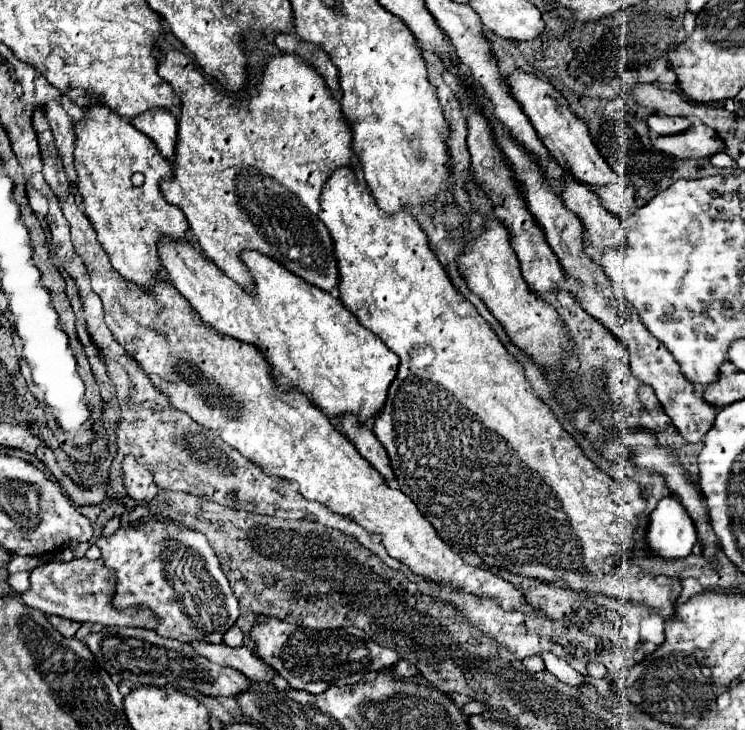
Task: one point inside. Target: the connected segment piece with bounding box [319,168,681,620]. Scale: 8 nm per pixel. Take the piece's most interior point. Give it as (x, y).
(461, 419)

